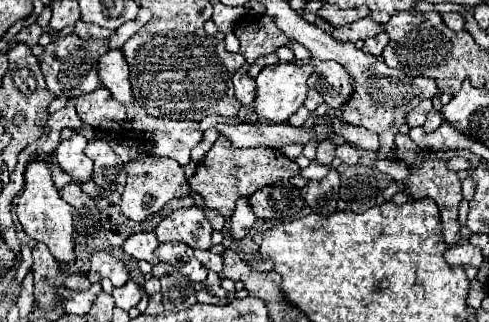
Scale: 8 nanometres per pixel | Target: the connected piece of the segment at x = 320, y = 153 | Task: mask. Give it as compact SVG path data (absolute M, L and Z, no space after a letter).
M333 140L321 142L321 144L317 146L317 162L319 162L319 164L331 164L333 158L335 158L335 148L337 148L337 144L335 144Z

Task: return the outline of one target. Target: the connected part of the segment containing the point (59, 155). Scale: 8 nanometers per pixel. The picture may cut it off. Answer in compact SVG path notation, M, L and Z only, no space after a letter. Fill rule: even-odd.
M75 132L71 140L63 140L57 146L57 152L53 156L53 162L57 162L61 166L61 170L73 178L75 184L83 184L83 182L91 180L93 162L91 162L91 158L87 158L83 154L87 142L89 140L85 136Z

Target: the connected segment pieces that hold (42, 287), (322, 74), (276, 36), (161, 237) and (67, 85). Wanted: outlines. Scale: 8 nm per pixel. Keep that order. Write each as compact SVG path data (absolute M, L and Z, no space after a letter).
M47 246L33 248L33 276L35 276L35 302L39 306L59 306L59 298L53 294L57 288L89 290L91 282L87 276L67 276L61 272L59 262L51 256Z
M297 60L299 64L315 66L315 72L309 78L309 88L317 90L329 108L339 110L353 94L353 82L345 68L331 60Z
M267 14L248 18L245 22L241 20L235 26L235 36L239 38L239 54L245 58L245 62L251 66L259 56L265 56L269 52L275 52L279 46L289 44L291 40L277 28L274 19Z
M181 208L177 212L167 214L155 228L159 242L179 240L191 248L209 250L213 246L211 234L213 228L209 226L201 208Z
M77 34L63 36L59 40L53 40L45 46L43 54L39 56L39 66L45 76L47 88L57 98L77 98L81 94L93 92L101 86L97 76L97 60L109 50L109 42L105 40L81 40Z

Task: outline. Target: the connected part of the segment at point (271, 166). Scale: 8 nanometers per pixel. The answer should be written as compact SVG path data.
M221 136L211 146L211 150L203 158L203 162L197 166L197 172L189 180L189 184L191 184L191 190L199 192L205 198L207 208L213 208L213 210L221 212L221 216L229 218L233 214L235 202L239 198L247 198L249 194L253 194L267 182L289 180L295 174L299 174L299 166L293 160L289 160L287 156L283 156L281 152L277 156L277 152L273 148L265 148L265 146L235 148L225 136Z

